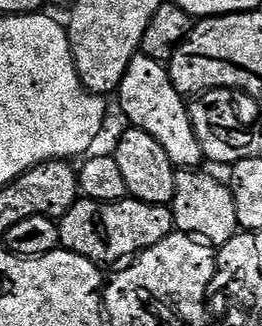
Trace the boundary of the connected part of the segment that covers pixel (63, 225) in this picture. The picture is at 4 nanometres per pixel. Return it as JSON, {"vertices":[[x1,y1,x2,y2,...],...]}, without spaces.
{"vertices":[[80,199,64,217,58,218,58,223,60,246,100,267,118,266,144,253,149,247,161,243,161,239,175,229,175,217,168,206,150,205,134,199,113,203]]}

